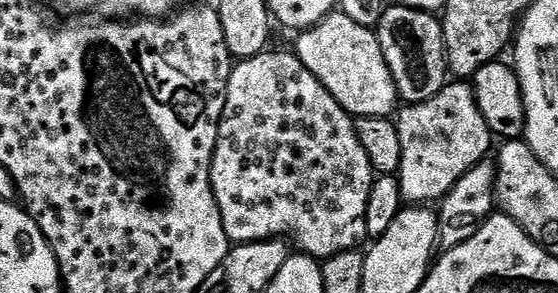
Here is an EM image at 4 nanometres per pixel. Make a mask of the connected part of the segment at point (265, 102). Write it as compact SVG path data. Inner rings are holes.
M266 49L264 54L256 54L254 58L240 59L234 65L227 84L227 96L224 98L225 107L219 124L219 136L211 164L213 195L221 213L223 228L227 232L230 243L266 242L269 238L286 238L300 253L318 260L339 256L339 252L364 247L369 238L367 224L365 223L367 196L371 196L375 175L371 160L367 160L367 152L363 152L363 144L359 144L354 115L348 114L337 103L335 96L331 96L331 92L327 92L327 88L323 88L323 84L300 62L296 53L289 51L288 54L285 50L273 49Z

